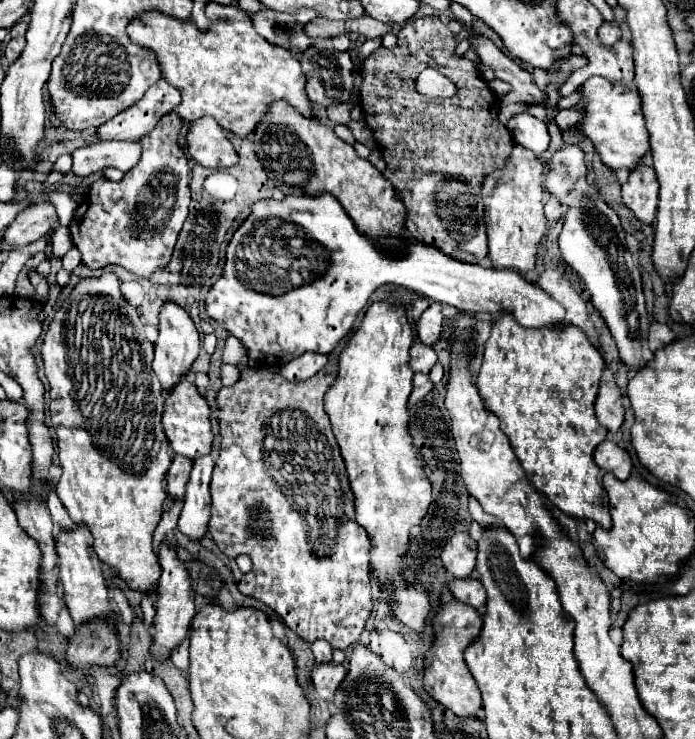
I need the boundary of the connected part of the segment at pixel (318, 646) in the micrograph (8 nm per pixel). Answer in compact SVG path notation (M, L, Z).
M317 641L317 643L311 645L311 651L313 651L317 663L331 663L333 649L329 647L329 643L325 643L325 641Z

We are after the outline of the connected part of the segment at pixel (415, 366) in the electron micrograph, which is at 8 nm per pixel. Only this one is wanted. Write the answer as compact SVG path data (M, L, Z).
M413 343L411 345L411 359L409 359L409 367L413 369L413 373L423 373L429 375L431 367L437 363L437 355L433 351L433 347L425 345L425 343Z

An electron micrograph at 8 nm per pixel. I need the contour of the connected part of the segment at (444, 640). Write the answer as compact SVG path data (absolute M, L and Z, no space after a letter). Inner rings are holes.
M451 599L433 619L433 645L425 653L425 691L451 709L457 717L469 717L475 715L481 707L481 693L477 689L477 683L473 675L469 673L465 661L463 661L463 651L467 645L479 635L481 631L481 613L475 607L469 607L457 599Z

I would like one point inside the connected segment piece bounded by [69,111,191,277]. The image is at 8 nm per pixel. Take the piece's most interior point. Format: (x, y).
(134, 222)

